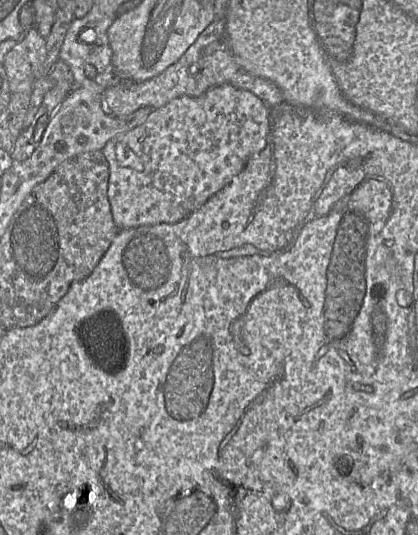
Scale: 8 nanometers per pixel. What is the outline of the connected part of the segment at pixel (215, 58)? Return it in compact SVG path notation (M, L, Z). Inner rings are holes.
M216 19L201 32L181 58L164 72L143 82L115 79L105 88L103 100L111 115L125 117L141 107L160 108L176 97L198 97L210 88L223 84L250 91L268 106L268 112L269 108L284 102L282 92L274 82L253 75L238 64L225 40L225 20ZM216 41L220 41L220 46L215 52L208 53L207 48Z

